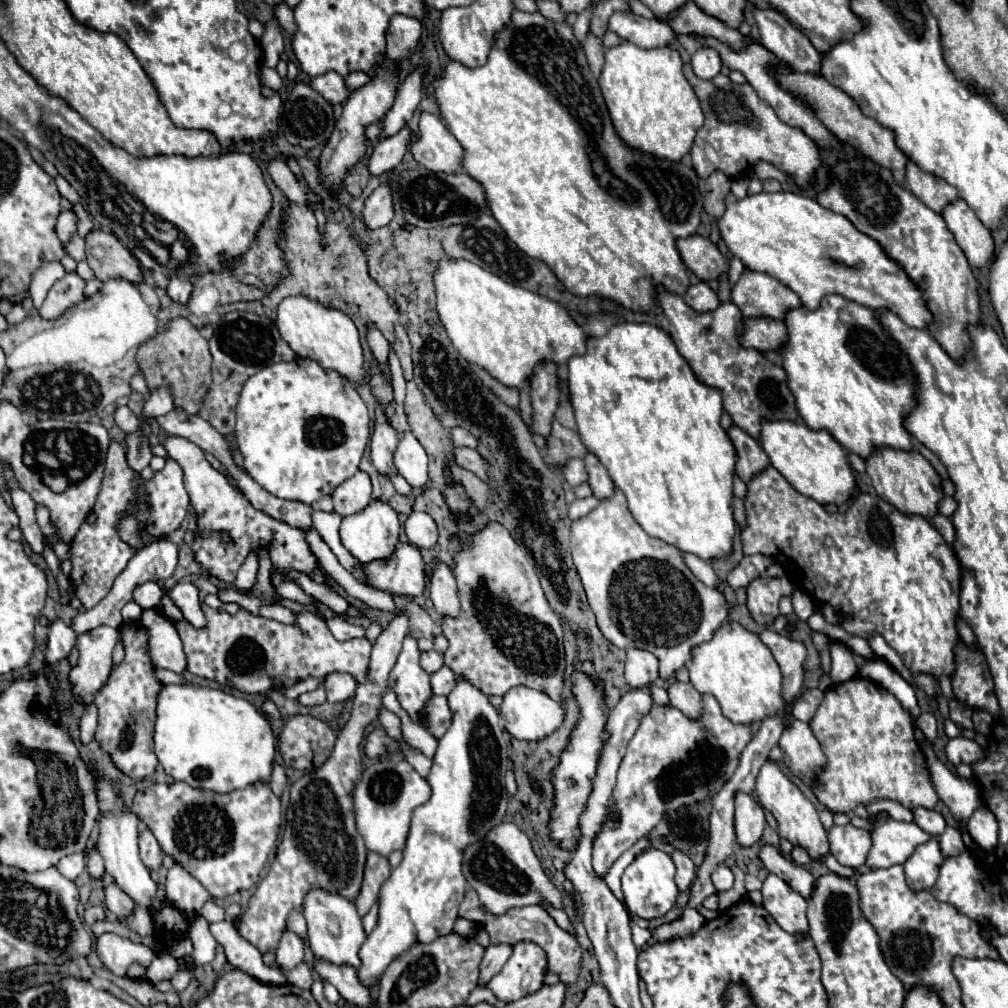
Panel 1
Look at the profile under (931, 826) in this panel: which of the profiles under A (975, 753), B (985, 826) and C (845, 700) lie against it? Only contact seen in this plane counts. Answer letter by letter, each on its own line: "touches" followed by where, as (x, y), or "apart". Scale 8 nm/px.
A: apart
B: apart
C: touches (923, 807)

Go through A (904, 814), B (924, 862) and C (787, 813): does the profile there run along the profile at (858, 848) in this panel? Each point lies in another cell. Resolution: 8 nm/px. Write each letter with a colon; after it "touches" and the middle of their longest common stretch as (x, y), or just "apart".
A: apart
B: apart
C: touches (826, 841)

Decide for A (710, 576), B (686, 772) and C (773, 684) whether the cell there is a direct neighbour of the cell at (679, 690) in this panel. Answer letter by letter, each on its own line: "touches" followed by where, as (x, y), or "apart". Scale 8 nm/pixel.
A: apart
B: touches (685, 712)
C: touches (695, 687)

